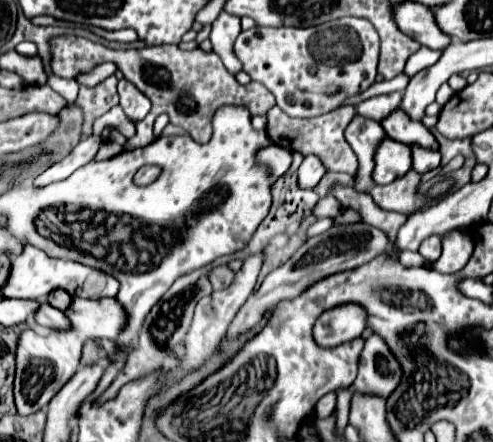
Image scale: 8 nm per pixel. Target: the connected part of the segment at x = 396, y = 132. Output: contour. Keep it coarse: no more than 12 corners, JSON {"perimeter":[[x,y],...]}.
{"perimeter":[[397,108],[381,126],[403,144],[437,148],[437,140],[419,120]]}

